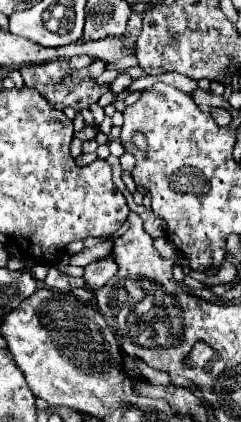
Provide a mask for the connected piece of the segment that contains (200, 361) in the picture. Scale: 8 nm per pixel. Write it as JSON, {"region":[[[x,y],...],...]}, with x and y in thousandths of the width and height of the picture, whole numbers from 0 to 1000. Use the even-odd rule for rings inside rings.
{"region":[[[817,810],[817,815],[801,820],[801,829],[793,829],[793,839],[784,839],[776,863],[784,863],[784,867],[842,867],[842,872],[851,872],[867,853],[884,853],[884,834],[876,834],[876,825],[867,825],[859,815]]]}

